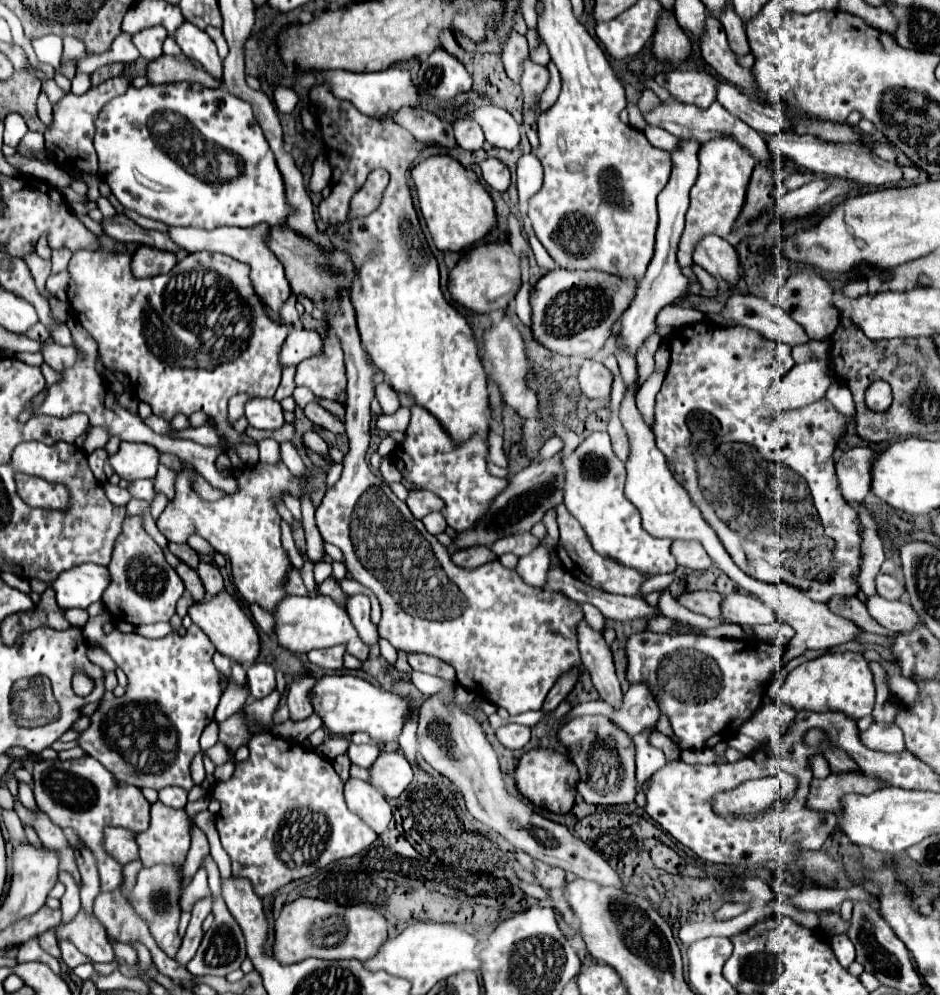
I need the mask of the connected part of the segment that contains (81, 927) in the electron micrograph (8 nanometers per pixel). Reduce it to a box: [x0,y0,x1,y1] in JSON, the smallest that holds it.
[55,908,113,962]

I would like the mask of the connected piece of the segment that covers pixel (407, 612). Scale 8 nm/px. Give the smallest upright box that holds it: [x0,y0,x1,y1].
[315,298,583,714]

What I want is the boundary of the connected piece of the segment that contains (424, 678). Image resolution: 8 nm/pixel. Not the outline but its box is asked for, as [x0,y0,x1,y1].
[411,672,447,696]

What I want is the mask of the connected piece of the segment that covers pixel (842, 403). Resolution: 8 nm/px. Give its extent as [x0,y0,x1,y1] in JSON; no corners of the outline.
[827,382,855,416]

